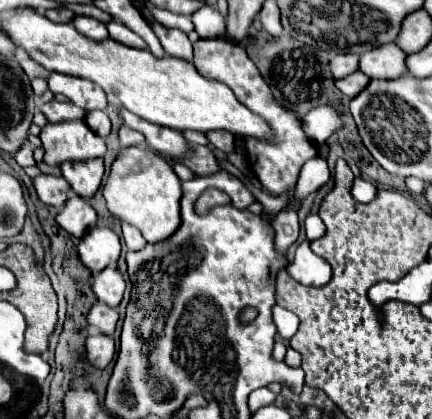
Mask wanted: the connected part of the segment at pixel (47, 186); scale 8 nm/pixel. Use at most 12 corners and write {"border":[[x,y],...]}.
{"border":[[39,175],[33,179],[43,203],[61,209],[69,183],[63,177]]}

